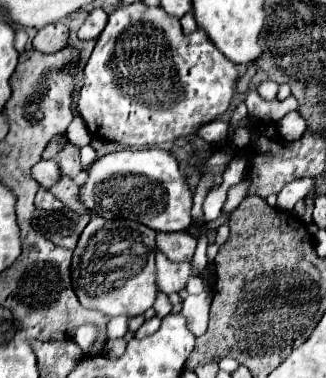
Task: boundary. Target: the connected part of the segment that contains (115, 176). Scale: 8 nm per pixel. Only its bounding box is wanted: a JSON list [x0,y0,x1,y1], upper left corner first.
[78,147,192,233]

